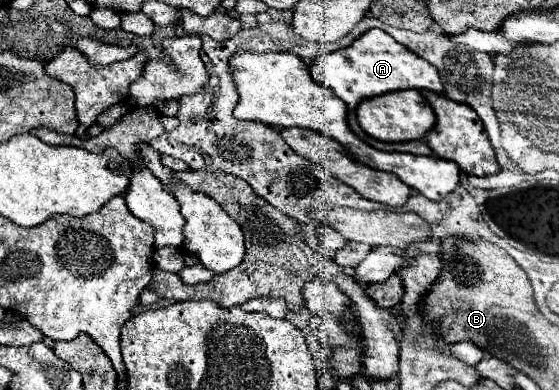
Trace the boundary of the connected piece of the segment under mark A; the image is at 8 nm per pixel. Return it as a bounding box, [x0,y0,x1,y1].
[310,29,442,155]

